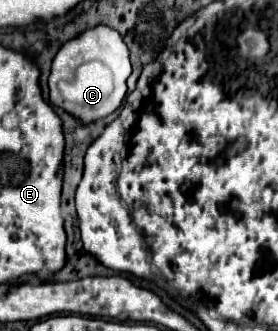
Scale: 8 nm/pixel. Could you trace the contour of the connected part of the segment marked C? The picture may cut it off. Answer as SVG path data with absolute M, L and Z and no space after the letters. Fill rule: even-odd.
M94 26L90 30L84 30L82 34L78 34L76 38L68 40L62 44L62 48L58 50L54 62L52 62L52 72L50 72L50 102L64 108L66 112L70 112L72 116L80 118L84 124L104 118L108 114L112 114L124 100L126 96L126 78L130 76L130 60L128 60L128 46L124 44L120 32L116 32L110 26ZM96 64L102 66L102 70L88 70L88 68L96 68Z

